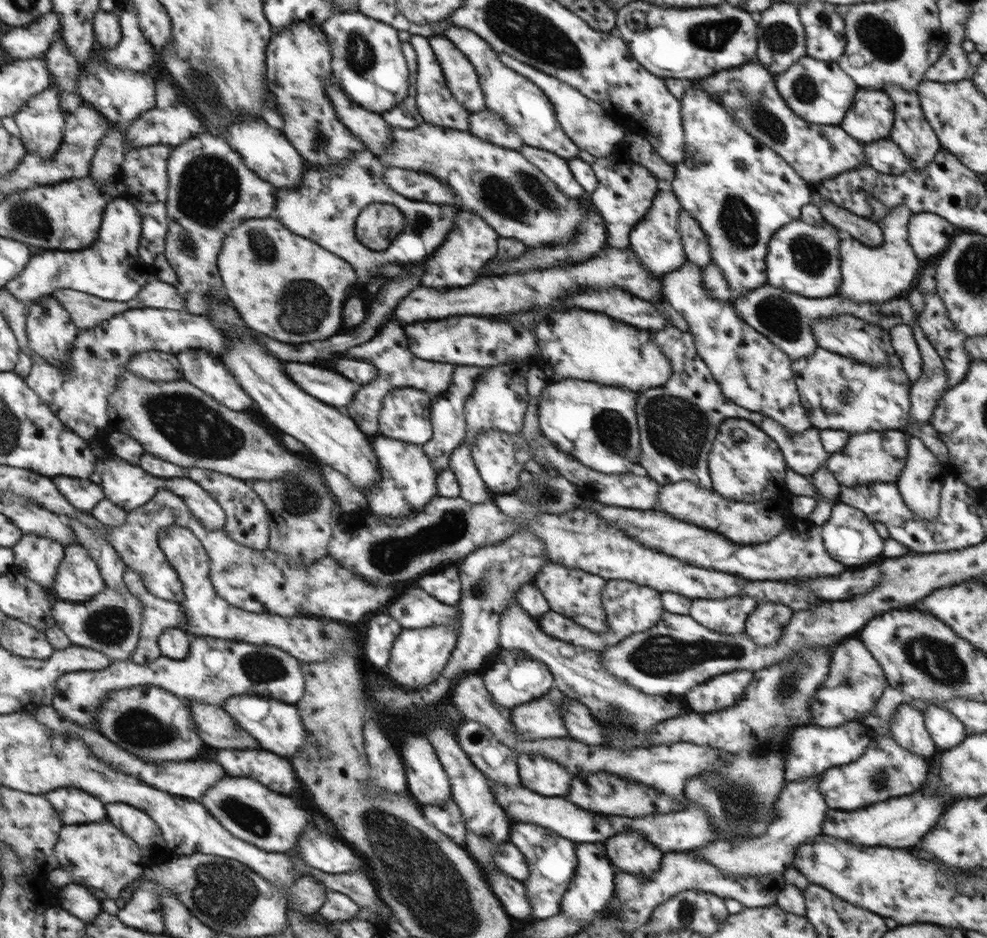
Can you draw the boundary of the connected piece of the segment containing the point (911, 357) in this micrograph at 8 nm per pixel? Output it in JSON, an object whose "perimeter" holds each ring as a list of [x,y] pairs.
{"perimeter":[[[901,325],[901,326],[892,327],[891,329],[889,329],[889,333],[891,336],[891,343],[893,349],[895,350],[897,355],[901,358],[901,364],[905,368],[905,371],[909,376],[910,385],[912,385],[913,382],[918,377],[921,376],[922,367],[923,367],[918,345],[917,342],[915,341],[915,338],[913,337],[912,326]]]}

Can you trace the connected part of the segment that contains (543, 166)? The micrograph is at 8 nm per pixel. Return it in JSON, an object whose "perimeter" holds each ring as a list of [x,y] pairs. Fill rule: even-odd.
{"perimeter":[[[528,145],[521,146],[518,151],[522,153],[522,156],[528,157],[532,164],[537,165],[566,196],[578,199],[584,194],[585,188],[582,188],[573,175],[572,168],[568,168],[567,159],[558,156],[557,153],[548,152],[546,149]]]}

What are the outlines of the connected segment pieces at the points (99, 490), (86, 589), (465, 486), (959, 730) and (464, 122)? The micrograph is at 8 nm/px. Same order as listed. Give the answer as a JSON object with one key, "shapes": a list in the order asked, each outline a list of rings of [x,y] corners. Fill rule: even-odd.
{"shapes":[[[[60,475],[53,477],[58,489],[78,510],[92,513],[105,499],[108,499],[103,486],[88,478]]],[[[72,544],[68,546],[65,563],[61,565],[60,574],[57,577],[57,594],[64,600],[72,600],[76,602],[91,602],[95,596],[105,591],[107,582],[105,576],[102,575],[102,569],[98,565],[98,561],[94,559],[93,554],[82,544]]],[[[461,444],[449,461],[449,468],[454,472],[458,485],[461,488],[460,498],[470,504],[490,503],[489,488],[478,473],[476,462],[473,461],[471,448]]],[[[938,706],[924,712],[925,724],[939,751],[960,746],[966,738],[966,726],[957,716]]],[[[411,35],[409,43],[417,54],[417,94],[416,104],[424,123],[434,126],[468,131],[468,117],[471,115],[450,93],[441,64],[433,51],[429,40],[425,36]]]]}

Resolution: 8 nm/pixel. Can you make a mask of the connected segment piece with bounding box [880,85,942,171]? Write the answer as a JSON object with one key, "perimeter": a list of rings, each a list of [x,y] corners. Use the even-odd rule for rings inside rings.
{"perimeter":[[[886,85],[884,89],[880,89],[886,96],[892,99],[895,106],[895,119],[893,122],[893,130],[889,138],[893,140],[899,149],[911,160],[911,168],[914,171],[923,170],[933,160],[936,153],[942,148],[939,138],[936,136],[934,129],[925,119],[921,102],[916,91],[908,92],[894,85]]]}

